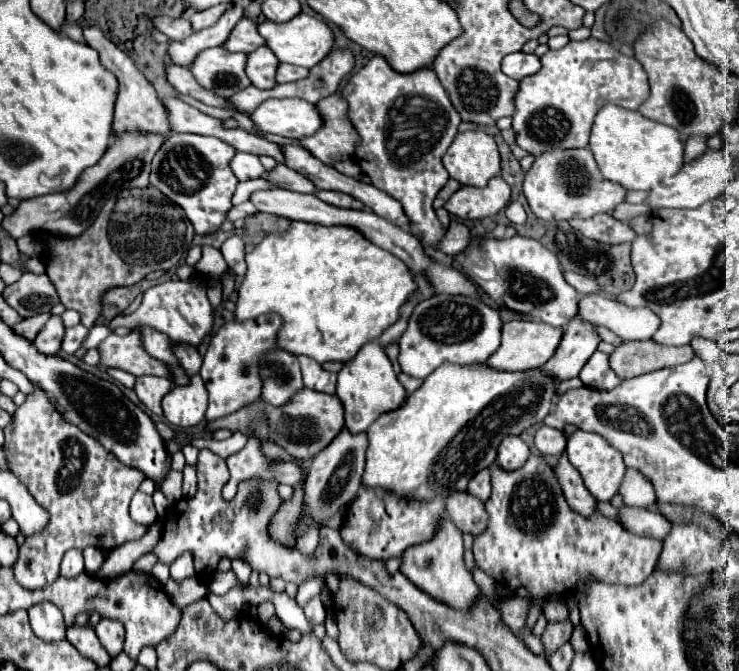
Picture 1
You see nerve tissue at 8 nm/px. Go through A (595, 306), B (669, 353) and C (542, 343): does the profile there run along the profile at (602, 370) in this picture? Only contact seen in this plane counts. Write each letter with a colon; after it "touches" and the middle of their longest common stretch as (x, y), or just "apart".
A: apart
B: touches (614, 369)
C: apart

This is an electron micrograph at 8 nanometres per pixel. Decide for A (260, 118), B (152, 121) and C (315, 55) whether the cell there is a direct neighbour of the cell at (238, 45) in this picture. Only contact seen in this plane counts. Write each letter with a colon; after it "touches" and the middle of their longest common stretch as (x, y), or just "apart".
A: apart
B: apart
C: touches (260, 34)

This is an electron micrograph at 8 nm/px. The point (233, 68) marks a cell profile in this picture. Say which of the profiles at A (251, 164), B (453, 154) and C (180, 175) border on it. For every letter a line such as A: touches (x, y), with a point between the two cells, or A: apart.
A: apart
B: apart
C: apart

